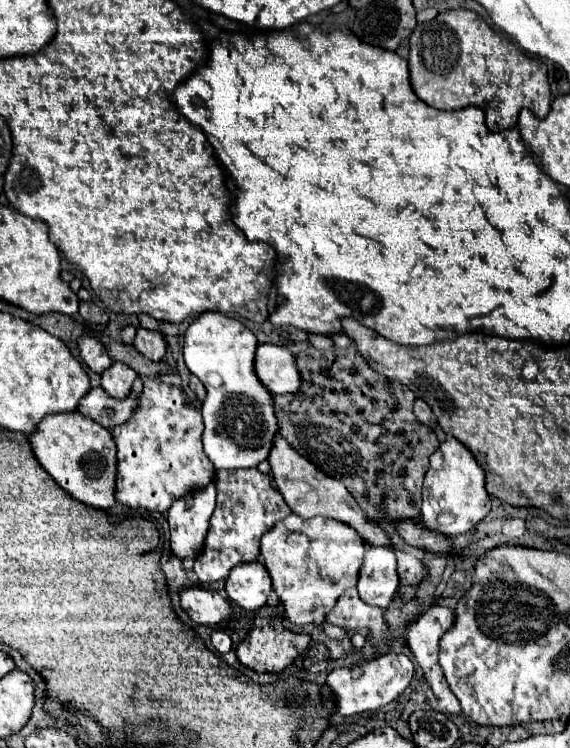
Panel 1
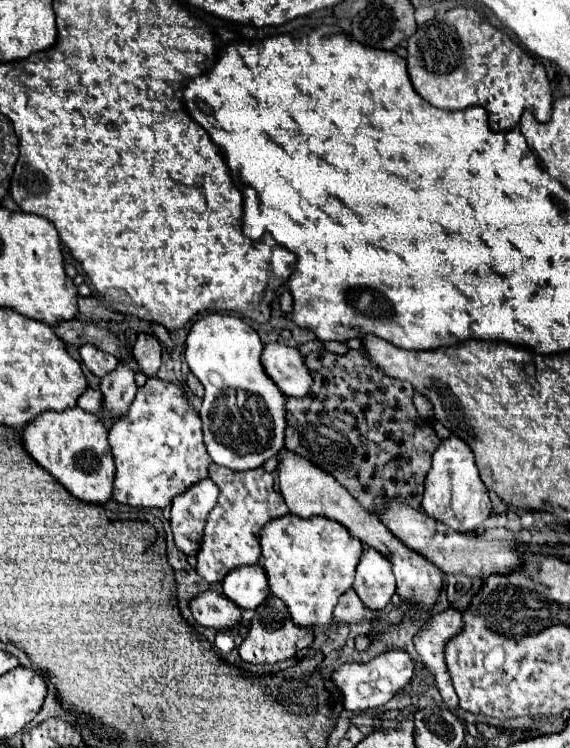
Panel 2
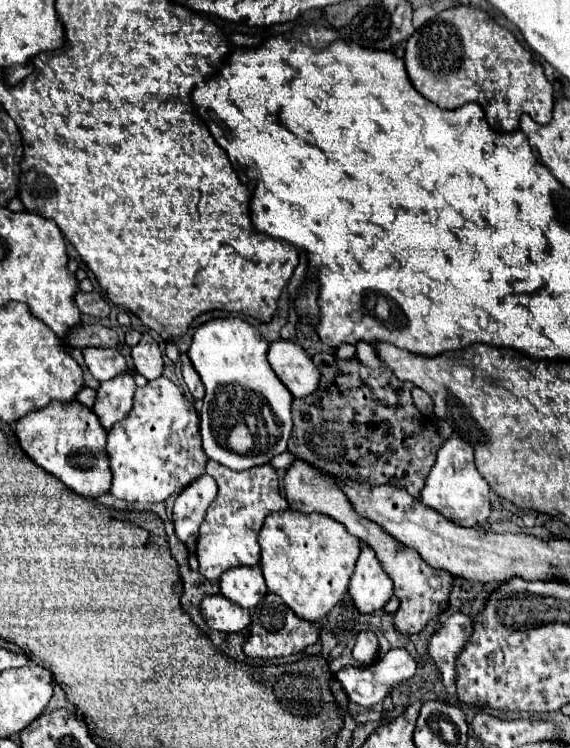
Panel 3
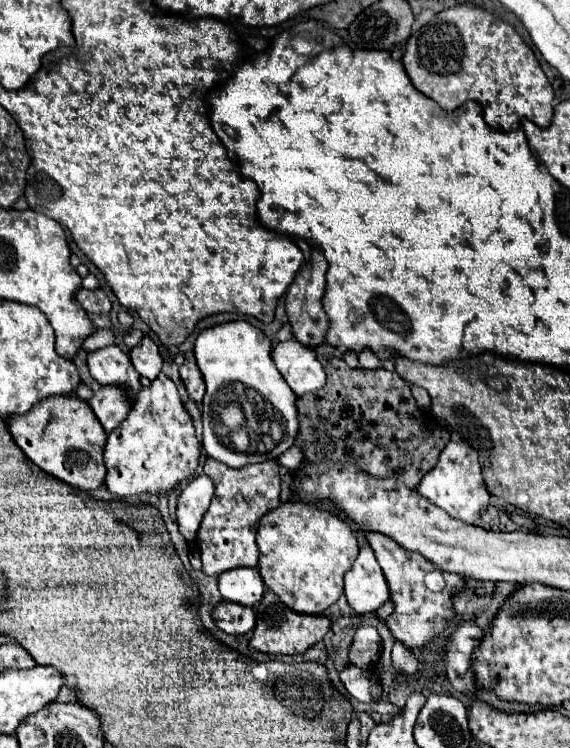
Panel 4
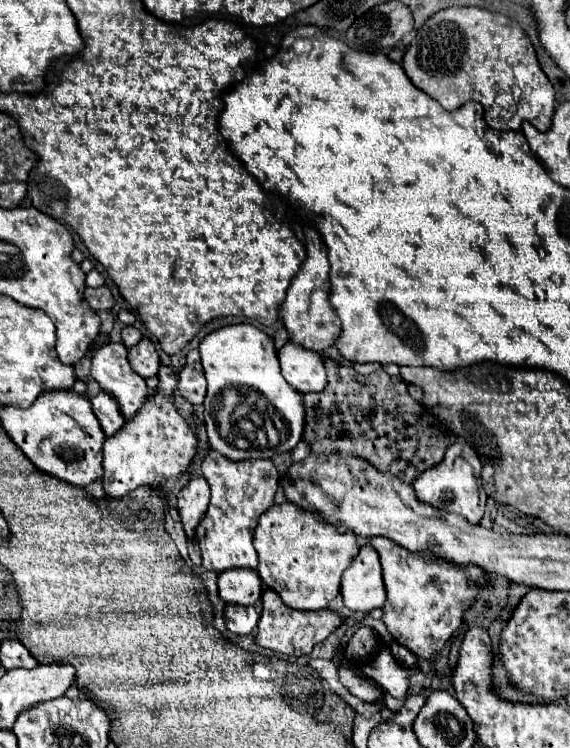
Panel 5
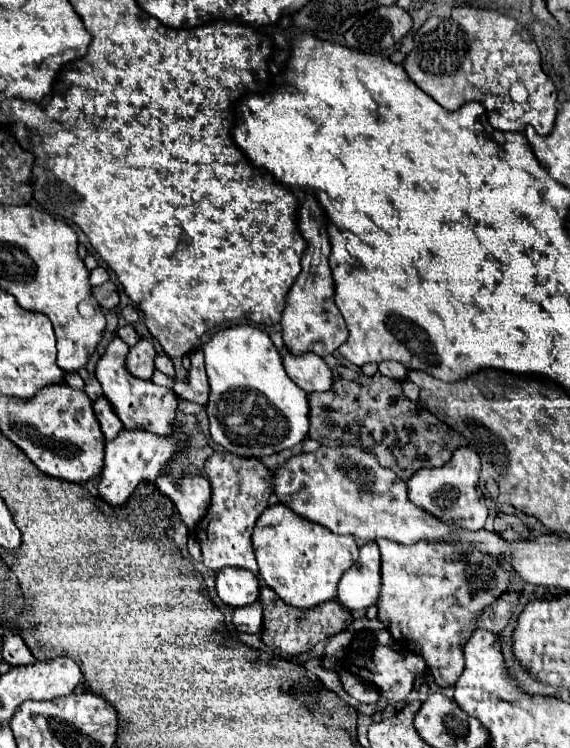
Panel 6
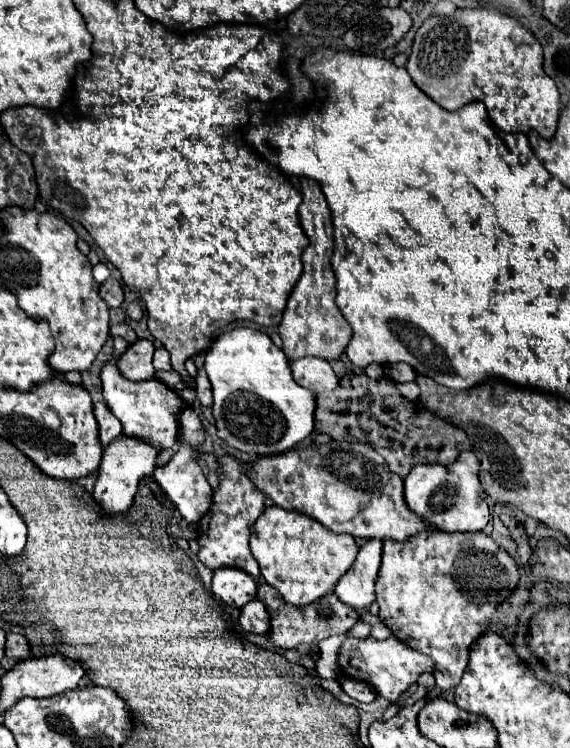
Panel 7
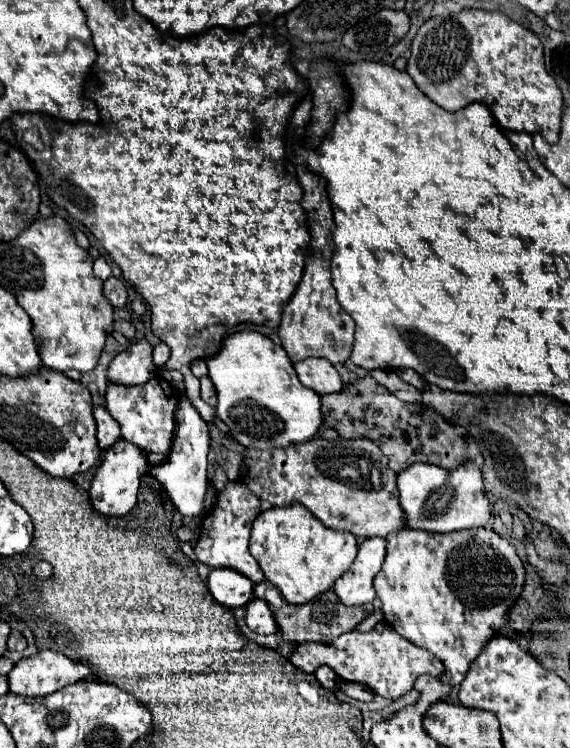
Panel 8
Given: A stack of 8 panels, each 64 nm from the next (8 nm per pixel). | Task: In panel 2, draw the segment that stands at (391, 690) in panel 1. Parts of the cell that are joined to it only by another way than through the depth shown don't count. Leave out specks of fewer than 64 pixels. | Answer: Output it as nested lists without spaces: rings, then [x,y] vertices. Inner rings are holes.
[[[390,650],[384,652],[380,656],[376,656],[374,660],[366,662],[366,664],[344,664],[338,670],[332,672],[332,682],[336,684],[336,688],[340,690],[342,698],[344,698],[344,708],[346,710],[368,710],[368,708],[380,708],[386,702],[390,702],[394,698],[394,694],[398,690],[402,690],[408,680],[414,674],[414,664],[410,660],[410,656],[402,650]]]

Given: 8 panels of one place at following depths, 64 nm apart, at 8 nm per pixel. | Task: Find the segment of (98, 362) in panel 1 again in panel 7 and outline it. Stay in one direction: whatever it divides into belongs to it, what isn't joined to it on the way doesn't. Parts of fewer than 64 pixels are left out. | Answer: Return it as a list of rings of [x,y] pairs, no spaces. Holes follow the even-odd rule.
[[[114,338],[114,352],[112,358],[102,366],[100,378],[102,378],[102,390],[104,390],[104,402],[112,410],[112,414],[122,422],[122,432],[126,436],[138,436],[148,442],[152,442],[158,448],[172,448],[178,440],[178,412],[182,410],[182,398],[168,386],[164,386],[158,380],[148,382],[132,382],[124,380],[120,376],[120,370],[116,368],[116,360],[120,360],[122,352],[128,348],[128,342],[124,338]]]

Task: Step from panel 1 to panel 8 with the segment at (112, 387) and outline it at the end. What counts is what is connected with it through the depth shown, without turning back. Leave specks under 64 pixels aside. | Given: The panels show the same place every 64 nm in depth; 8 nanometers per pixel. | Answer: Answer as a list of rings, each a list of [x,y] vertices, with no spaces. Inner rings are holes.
[[[96,406],[94,408],[94,420],[96,420],[96,426],[98,426],[98,434],[96,434],[98,446],[102,450],[106,450],[106,448],[110,448],[120,438],[120,426],[110,416],[106,406]]]

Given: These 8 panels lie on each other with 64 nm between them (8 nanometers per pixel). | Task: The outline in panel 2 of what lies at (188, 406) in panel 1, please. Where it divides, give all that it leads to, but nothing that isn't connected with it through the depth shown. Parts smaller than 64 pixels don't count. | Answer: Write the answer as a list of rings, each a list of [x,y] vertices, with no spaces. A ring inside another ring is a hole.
[[[148,378],[144,386],[138,388],[132,408],[124,420],[116,420],[110,428],[110,446],[116,462],[116,478],[114,478],[114,500],[128,506],[144,506],[144,508],[166,508],[178,494],[186,492],[200,480],[208,478],[208,468],[212,458],[208,456],[202,442],[202,420],[198,412],[188,404],[182,388],[172,382],[164,382],[160,378]]]

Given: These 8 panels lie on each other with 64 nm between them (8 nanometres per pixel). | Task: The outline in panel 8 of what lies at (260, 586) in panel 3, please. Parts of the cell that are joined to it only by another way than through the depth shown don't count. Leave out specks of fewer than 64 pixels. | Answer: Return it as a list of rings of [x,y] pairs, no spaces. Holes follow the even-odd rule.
[[[228,568],[212,570],[206,586],[214,600],[226,608],[246,606],[250,598],[254,598],[254,584],[246,576],[240,576]]]

